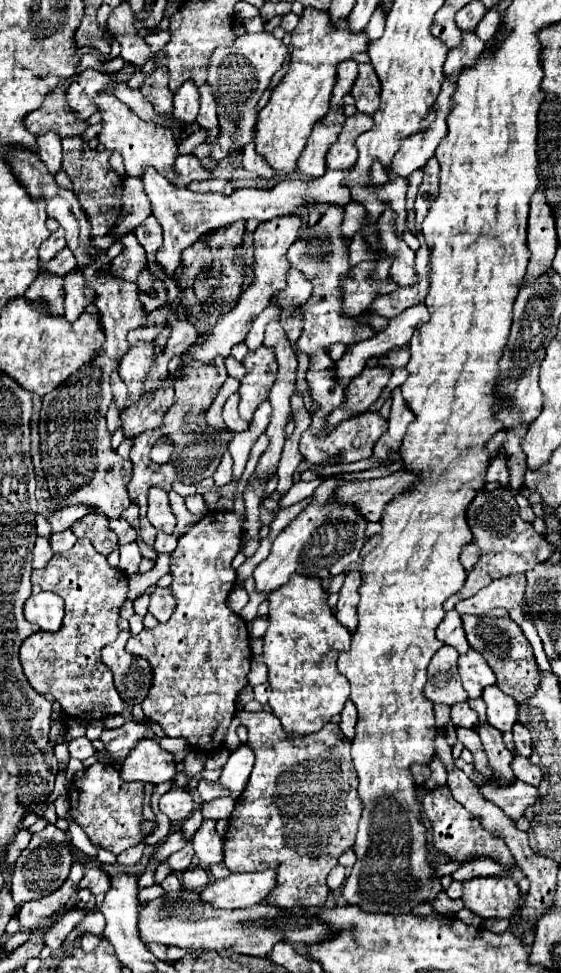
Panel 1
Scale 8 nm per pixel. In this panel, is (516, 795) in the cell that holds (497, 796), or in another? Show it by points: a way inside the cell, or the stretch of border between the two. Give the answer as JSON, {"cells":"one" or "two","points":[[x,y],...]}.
{"cells":"one","points":[[507,793]]}

